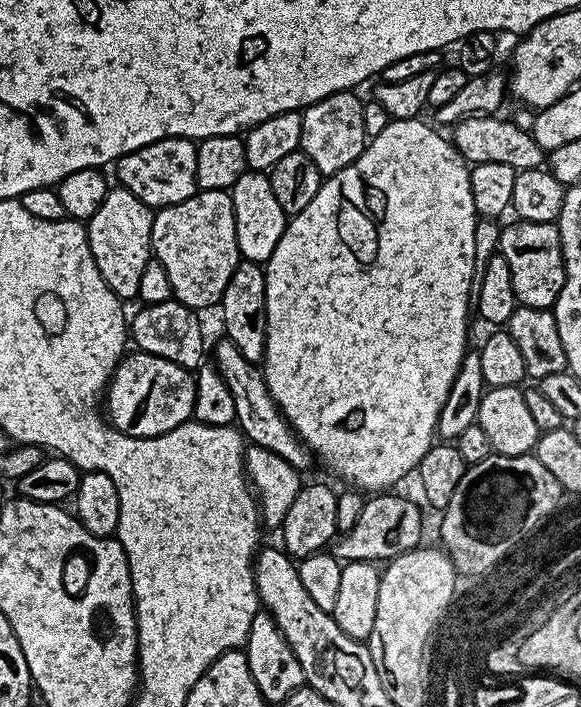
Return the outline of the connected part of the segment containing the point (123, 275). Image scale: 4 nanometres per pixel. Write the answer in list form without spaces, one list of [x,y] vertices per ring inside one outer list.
[[[112,186],[109,187],[106,198],[102,198],[102,206],[98,206],[98,211],[86,222],[88,245],[90,254],[94,254],[94,266],[98,266],[98,274],[122,302],[137,299],[142,270],[146,262],[153,259],[153,215],[153,209],[149,208],[146,202],[142,202],[142,198],[134,198],[130,190]]]

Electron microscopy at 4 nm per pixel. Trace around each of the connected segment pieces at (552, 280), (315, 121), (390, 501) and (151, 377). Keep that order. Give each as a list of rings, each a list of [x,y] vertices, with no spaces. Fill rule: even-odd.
[[[519,218],[513,219],[513,221],[513,224],[505,223],[501,227],[498,254],[502,258],[506,258],[506,262],[510,266],[510,278],[514,281],[517,305],[552,308],[564,285],[564,255],[562,254],[560,229],[553,222],[526,222]]]
[[[352,90],[335,92],[303,109],[304,133],[300,139],[299,151],[306,153],[310,162],[318,166],[321,177],[327,178],[350,166],[350,162],[354,162],[364,153],[364,146],[370,139],[366,134],[366,125],[362,122],[364,100],[356,97],[356,94]]]
[[[376,494],[365,499],[362,512],[349,532],[337,535],[330,551],[337,560],[371,560],[373,562],[387,562],[395,556],[409,552],[412,548],[421,547],[422,518],[424,512],[408,502],[406,498],[398,498],[391,494]]]
[[[133,351],[121,359],[106,389],[106,416],[128,436],[161,436],[179,424],[192,420],[194,384],[188,380],[168,380],[167,360],[148,352]],[[108,404],[108,412],[107,412]]]

